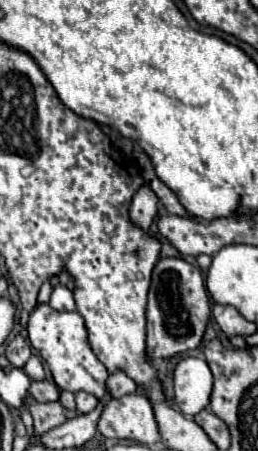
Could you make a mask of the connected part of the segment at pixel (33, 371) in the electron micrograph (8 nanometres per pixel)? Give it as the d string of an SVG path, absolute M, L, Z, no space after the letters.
M32 356L26 366L24 366L26 374L32 378L32 380L44 380L46 374L44 374L44 368L42 368L42 362L38 360L38 356Z

